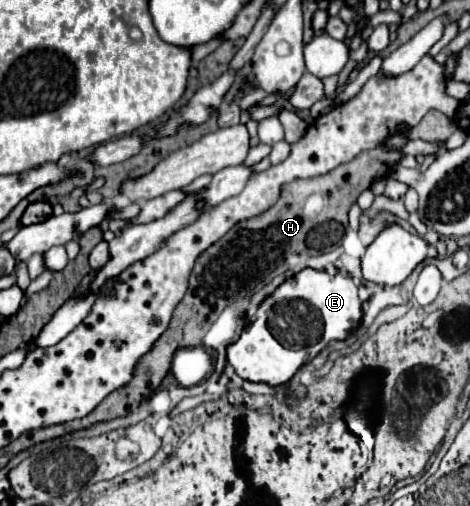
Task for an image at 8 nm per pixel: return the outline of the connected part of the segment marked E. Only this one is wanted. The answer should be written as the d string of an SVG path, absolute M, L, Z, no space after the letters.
M303 269L295 277L287 279L281 287L277 287L275 293L261 303L255 319L247 325L241 337L227 347L227 361L229 365L233 365L235 373L245 381L279 387L289 383L291 377L299 371L299 367L313 361L331 341L343 341L351 337L351 333L361 325L361 319L363 319L363 301L359 299L359 289L351 277L343 277L339 273L331 277L327 271Z

